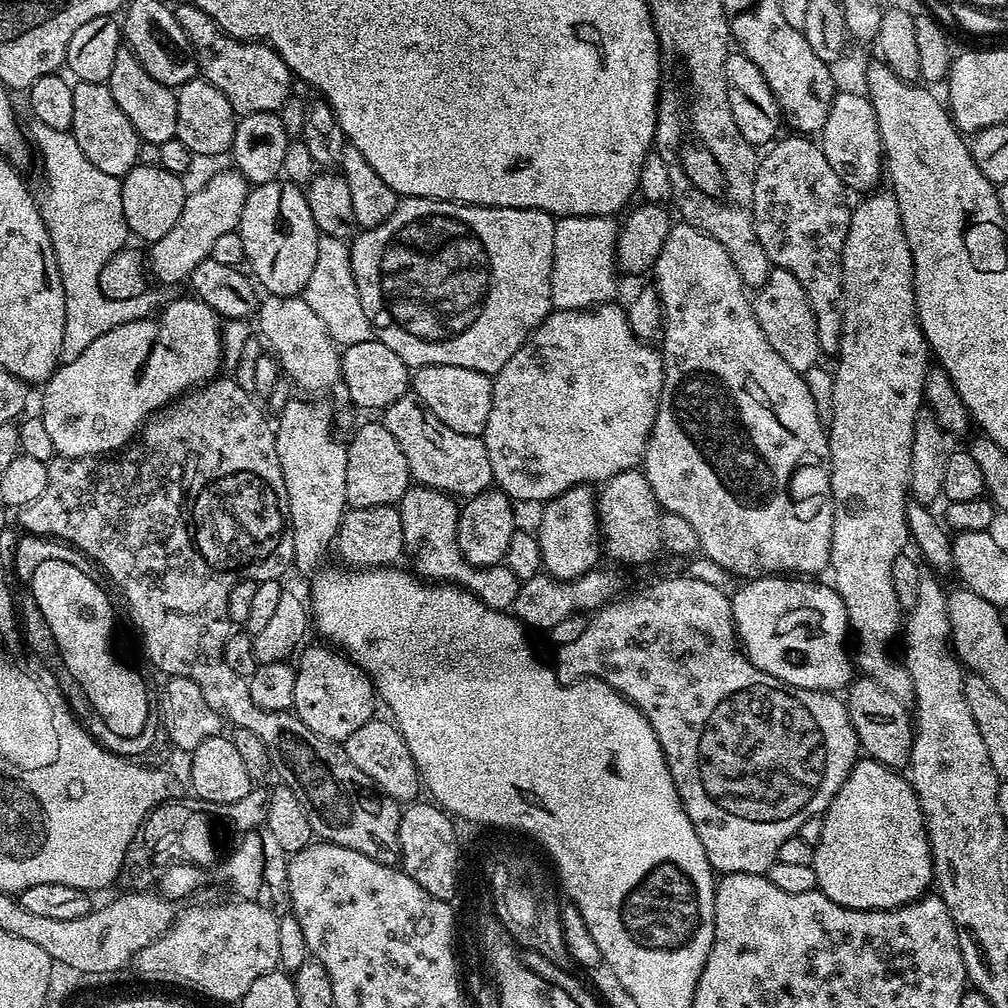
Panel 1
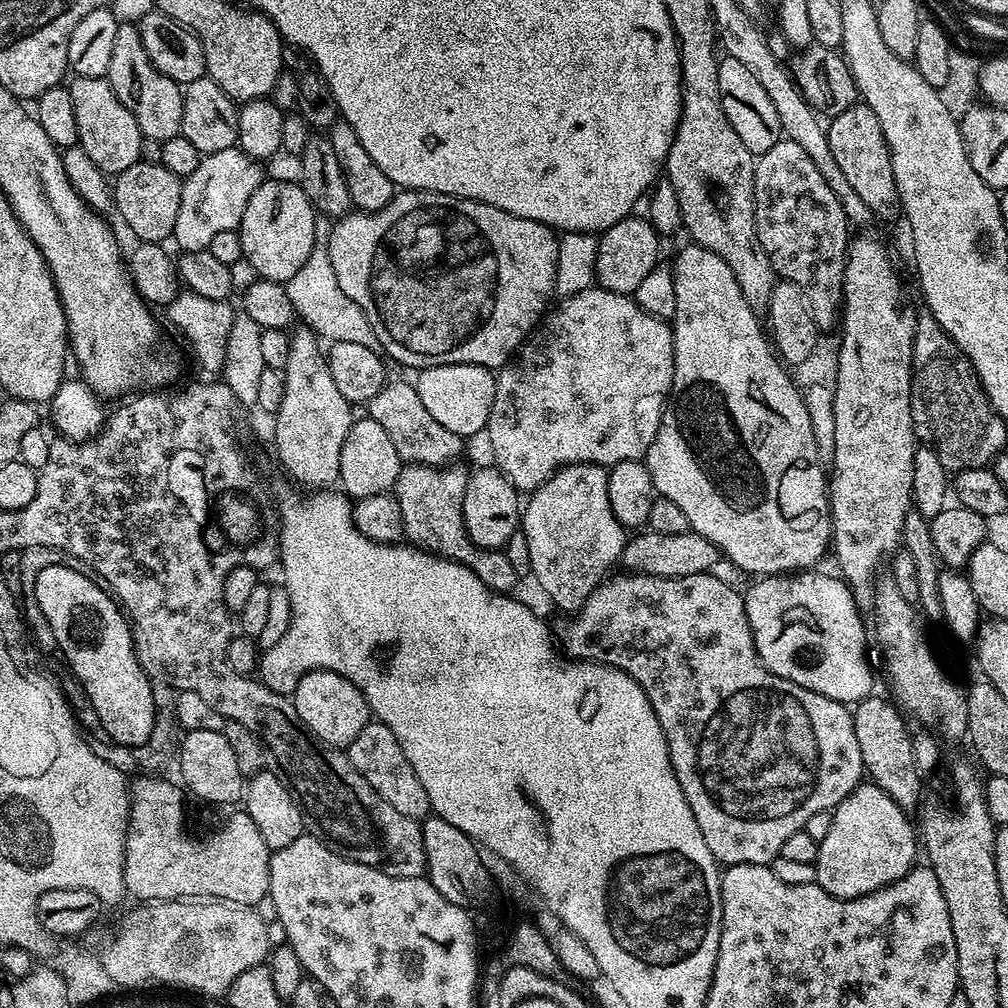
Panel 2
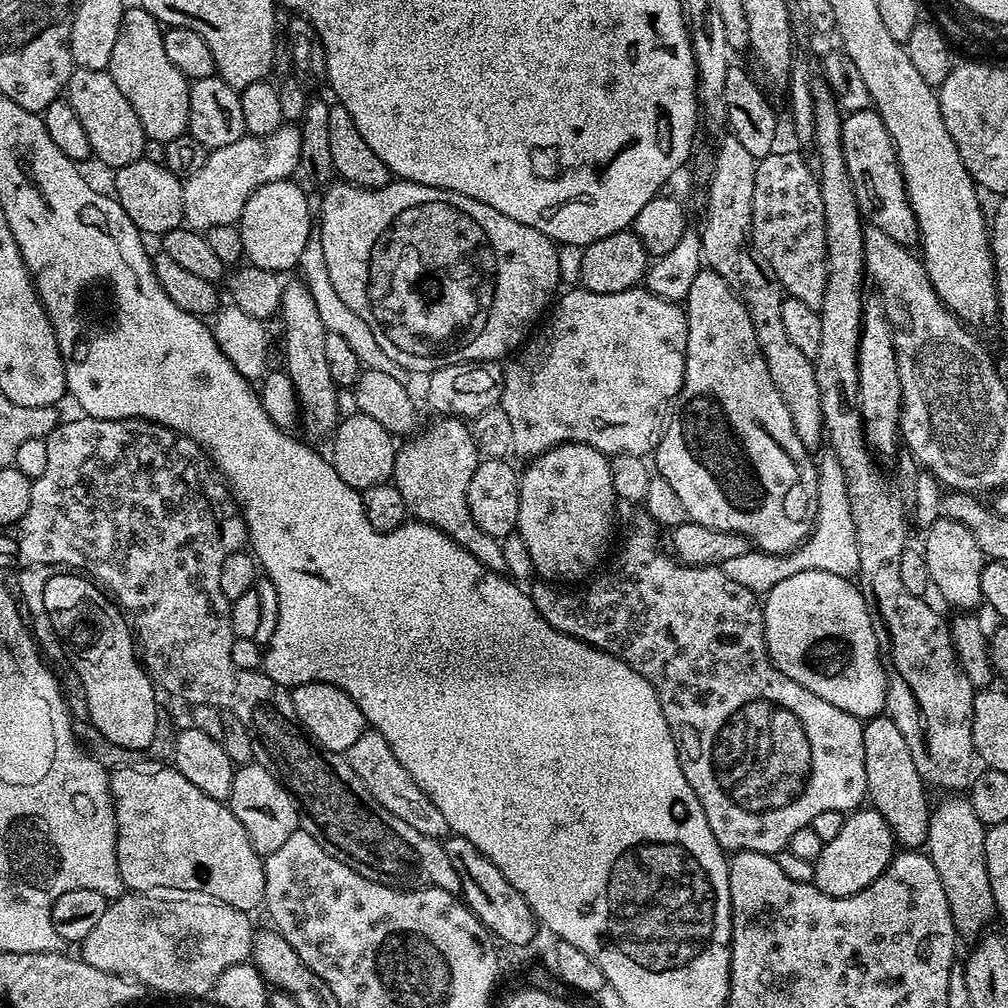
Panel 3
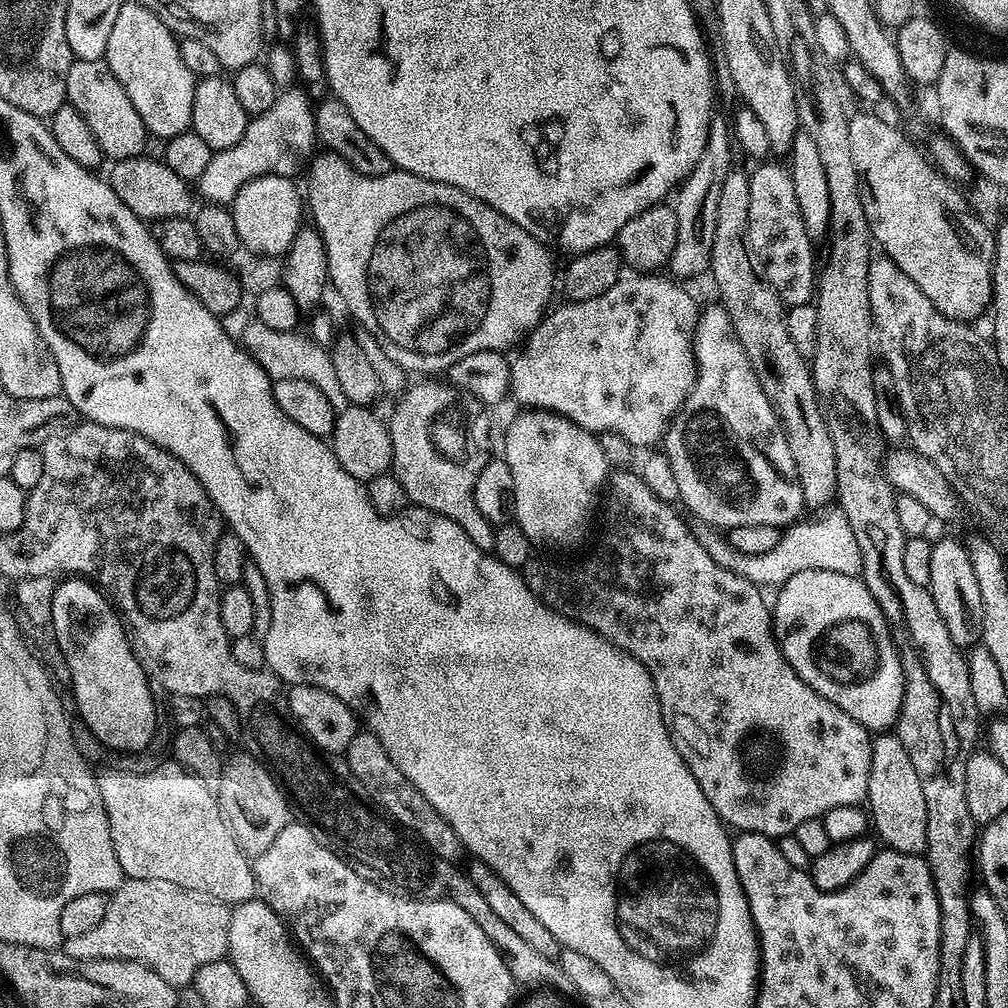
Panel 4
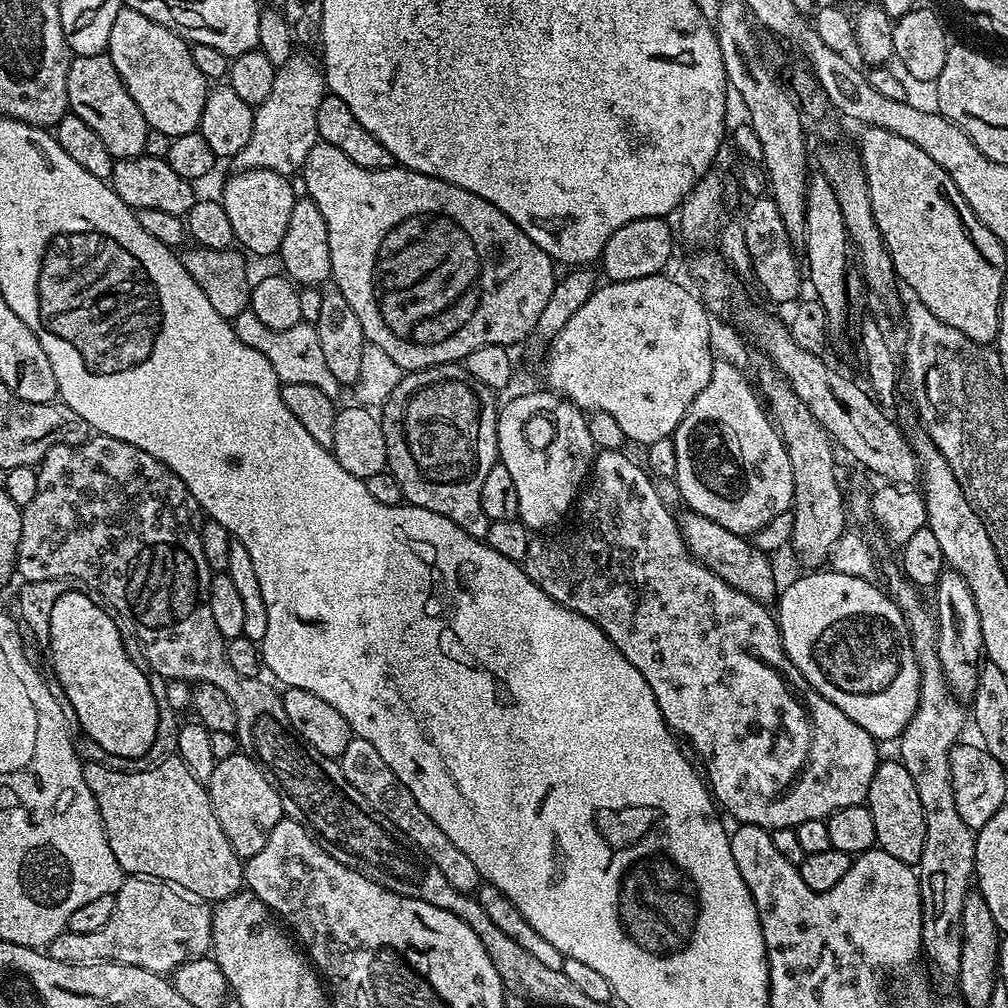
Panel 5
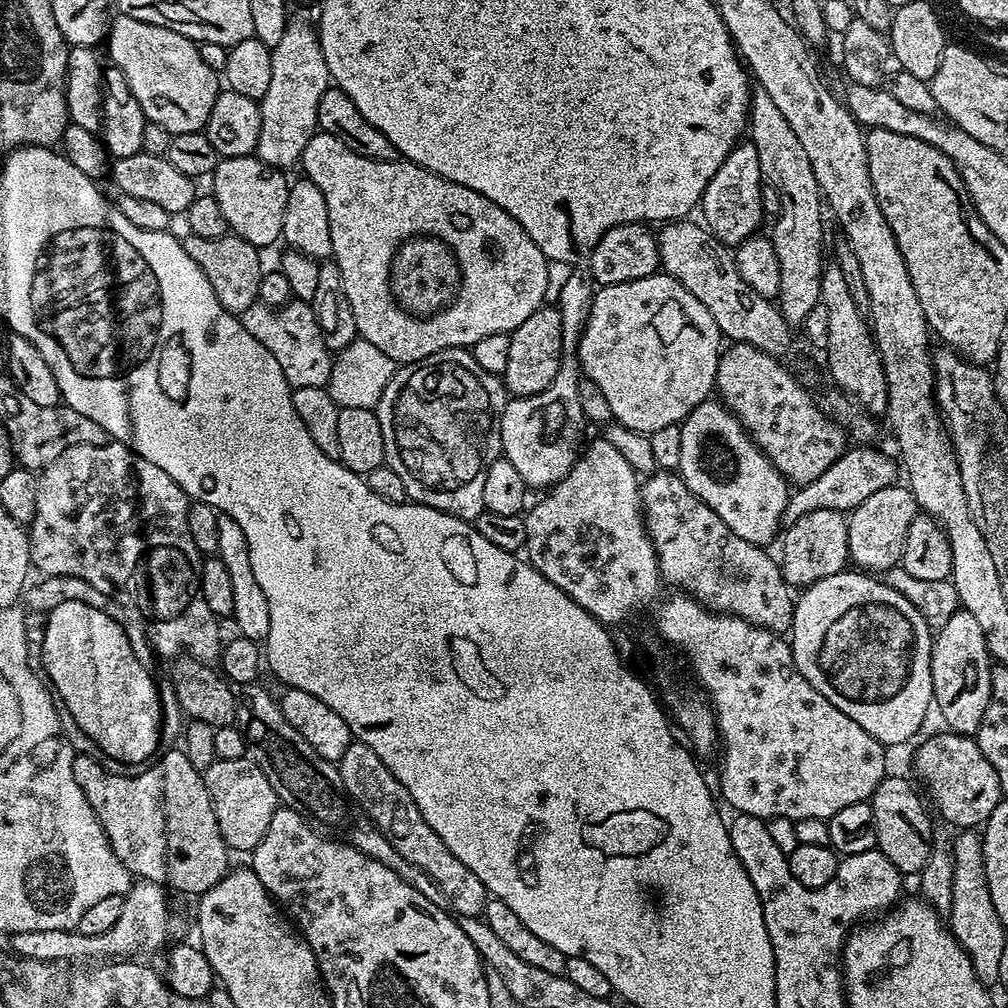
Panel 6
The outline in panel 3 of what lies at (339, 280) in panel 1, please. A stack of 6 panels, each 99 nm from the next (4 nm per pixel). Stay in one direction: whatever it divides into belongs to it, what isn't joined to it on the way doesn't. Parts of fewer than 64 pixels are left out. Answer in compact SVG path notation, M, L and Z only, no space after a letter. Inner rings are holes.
M313 234L308 237L300 255L298 268L299 271L304 271L303 282L310 290L310 296L314 298L314 306L318 306L318 318L322 318L325 330L331 335L342 338L342 342L346 342L346 346L350 346L350 350L358 354L361 365L365 369L382 370L382 374L390 374L390 378L404 380L405 369L398 367L390 358L386 358L386 354L382 354L382 346L374 342L374 334L370 334L370 326L366 326L366 322L362 322L362 318L358 318L358 314L354 314L354 310L350 310L350 306L346 306L346 302L338 298L338 293L330 283L330 274L326 271L326 258L322 258L322 242L319 235Z

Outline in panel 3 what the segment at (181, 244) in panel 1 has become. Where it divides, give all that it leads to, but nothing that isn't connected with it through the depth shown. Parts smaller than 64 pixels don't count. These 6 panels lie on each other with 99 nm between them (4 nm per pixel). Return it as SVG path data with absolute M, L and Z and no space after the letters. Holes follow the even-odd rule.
M285 122L268 136L246 134L230 146L211 149L206 166L184 181L184 224L195 230L236 224L254 190L270 182L289 179L292 171L301 167L300 131L295 123Z

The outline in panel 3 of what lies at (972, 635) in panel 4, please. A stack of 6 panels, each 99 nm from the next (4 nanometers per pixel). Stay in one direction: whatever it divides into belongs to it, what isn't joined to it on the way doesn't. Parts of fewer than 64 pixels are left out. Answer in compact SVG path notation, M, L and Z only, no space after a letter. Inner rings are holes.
M941 518L936 520L926 529L928 536L922 543L922 551L926 558L928 567L928 579L931 587L940 591L940 596L948 604L953 604L956 610L976 610L982 604L982 570L986 563L983 550L978 546L976 535L971 532L962 522L951 518Z

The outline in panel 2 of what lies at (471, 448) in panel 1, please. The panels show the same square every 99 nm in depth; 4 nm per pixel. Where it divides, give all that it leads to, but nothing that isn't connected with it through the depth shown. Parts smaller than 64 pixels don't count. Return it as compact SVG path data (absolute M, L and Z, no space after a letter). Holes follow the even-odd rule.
M385 383L384 389L369 400L366 405L367 415L386 430L390 442L394 442L394 450L398 450L404 464L425 464L431 468L451 465L460 456L465 441L446 426L434 422L434 417L422 406L422 398L418 398L415 383L392 384Z

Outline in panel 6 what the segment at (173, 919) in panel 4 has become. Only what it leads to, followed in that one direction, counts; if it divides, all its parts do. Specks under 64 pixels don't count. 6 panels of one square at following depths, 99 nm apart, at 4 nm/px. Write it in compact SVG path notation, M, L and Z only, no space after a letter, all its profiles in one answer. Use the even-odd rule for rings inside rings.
M137 879L132 889L124 896L122 914L118 922L106 930L106 934L82 934L75 930L26 930L14 932L7 937L8 944L15 955L24 960L43 960L45 962L57 962L56 960L84 960L87 956L104 956L100 958L136 958L139 952L155 954L169 943L168 935L172 932L172 912L168 909L168 896L164 885L155 884L149 880Z

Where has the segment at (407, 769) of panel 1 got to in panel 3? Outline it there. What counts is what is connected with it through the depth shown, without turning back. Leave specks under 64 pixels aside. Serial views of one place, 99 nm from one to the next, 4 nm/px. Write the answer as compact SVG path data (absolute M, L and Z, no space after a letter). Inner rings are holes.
M365 730L362 738L358 738L358 742L354 742L354 746L348 748L346 755L354 774L358 774L358 778L362 778L366 790L370 790L370 794L374 794L374 798L378 798L378 802L382 802L382 806L386 806L386 810L390 810L390 814L394 814L402 822L414 826L414 830L418 830L418 834L429 836L430 839L437 842L443 841L449 835L450 829L445 816L442 815L442 810L438 810L438 806L434 806L434 802L430 802L430 798L422 790L422 786L418 786L418 782L414 782L414 778L410 778L406 766L402 766L402 762L398 762L398 758L394 758L394 750L390 750L390 746L386 742L386 738L382 738L382 734L378 734L374 730Z

